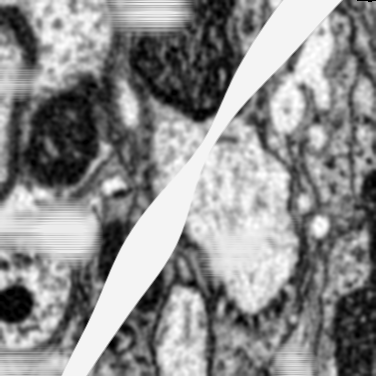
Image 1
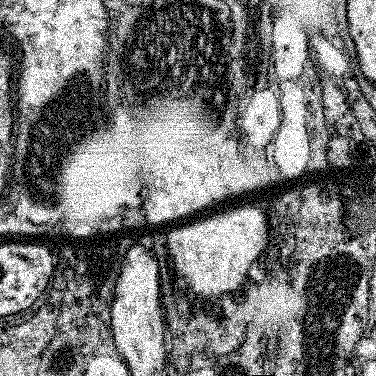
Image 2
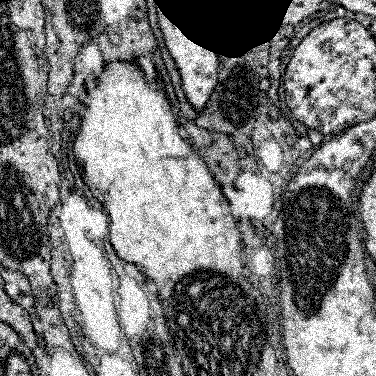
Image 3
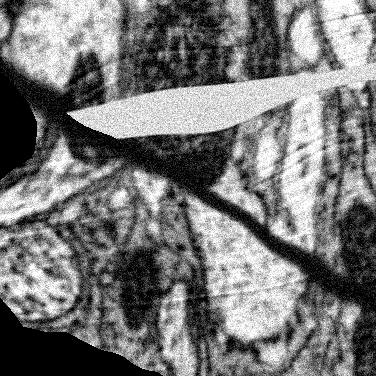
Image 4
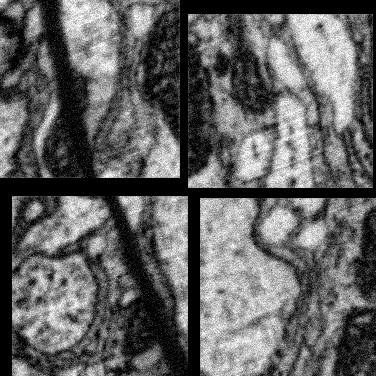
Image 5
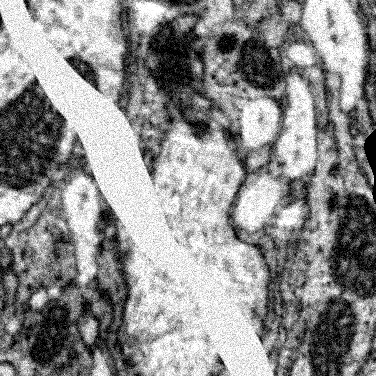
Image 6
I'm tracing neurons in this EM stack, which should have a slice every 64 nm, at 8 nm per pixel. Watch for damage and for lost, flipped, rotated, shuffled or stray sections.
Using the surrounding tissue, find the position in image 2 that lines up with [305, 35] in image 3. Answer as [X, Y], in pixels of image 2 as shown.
[22, 311]

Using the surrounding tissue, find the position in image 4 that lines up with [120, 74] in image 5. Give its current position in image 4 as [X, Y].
[126, 70]

